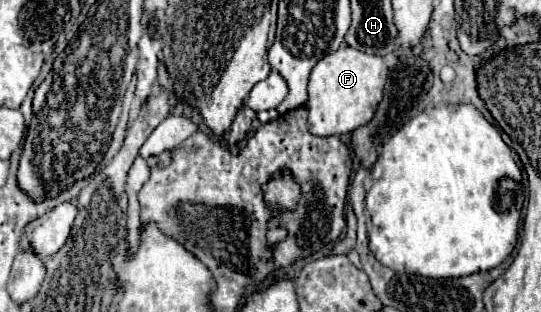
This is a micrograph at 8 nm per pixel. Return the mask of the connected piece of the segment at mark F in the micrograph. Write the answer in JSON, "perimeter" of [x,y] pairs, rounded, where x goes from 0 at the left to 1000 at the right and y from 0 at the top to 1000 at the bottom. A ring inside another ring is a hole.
{"perimeter":[[[647,147],[599,179],[573,237],[569,263],[569,404],[580,436],[632,436],[680,397],[706,321],[706,288],[717,250],[717,212],[702,179],[680,179]]]}

